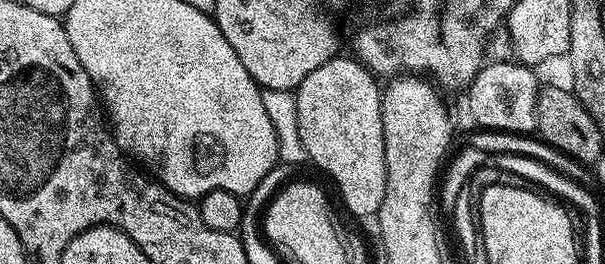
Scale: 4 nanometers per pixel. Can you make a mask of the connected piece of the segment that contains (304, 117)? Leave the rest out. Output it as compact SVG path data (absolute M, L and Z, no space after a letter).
M334 58L323 62L323 66L319 66L319 70L311 70L311 74L307 74L307 78L303 78L303 82L296 88L299 135L303 140L303 145L307 148L310 161L313 164L317 163L337 183L337 188L341 191L341 200L345 203L346 210L353 216L369 216L369 218L373 218L376 217L378 210L381 208L383 194L385 193L385 143L383 142L383 114L381 113L382 89L379 87L373 73L364 64L353 58L350 58L350 60L341 59Z

